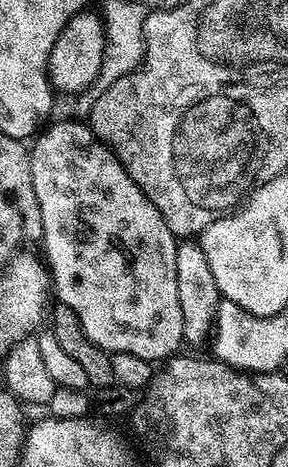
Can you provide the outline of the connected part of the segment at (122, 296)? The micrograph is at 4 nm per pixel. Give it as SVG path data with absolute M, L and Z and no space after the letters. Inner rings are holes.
M61 120L58 124L52 124L50 123L32 141L29 158L31 178L35 186L35 198L39 198L39 214L43 222L40 243L45 244L45 256L49 259L47 271L51 277L52 291L60 303L71 306L71 310L75 310L75 314L79 314L79 322L83 322L83 330L87 334L87 338L91 338L91 342L95 342L106 352L139 354L139 358L147 358L151 362L164 362L180 349L177 347L182 347L185 338L183 306L179 306L179 289L175 283L175 254L179 243L178 237L174 236L167 226L163 214L159 214L157 207L147 198L147 194L143 194L143 190L129 177L124 165L121 164L120 157L113 152L109 145L96 136L88 123L76 124L73 120Z

